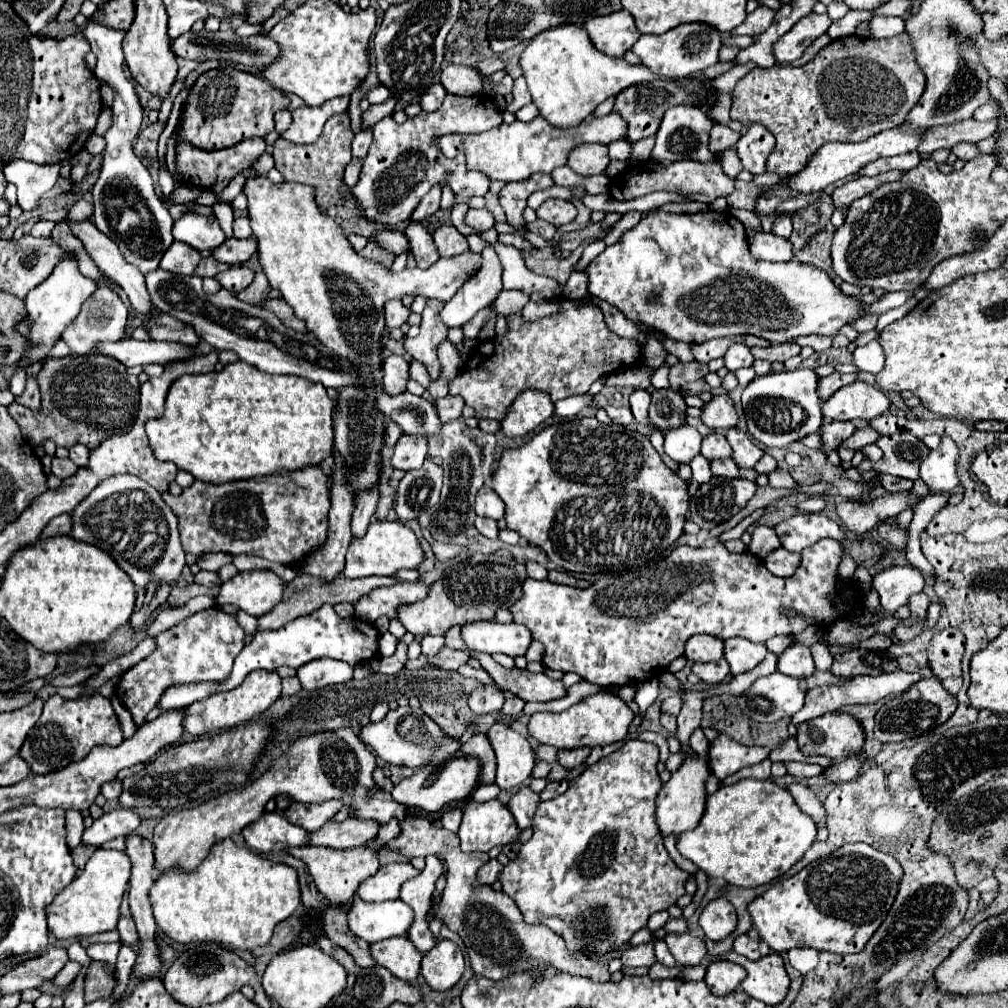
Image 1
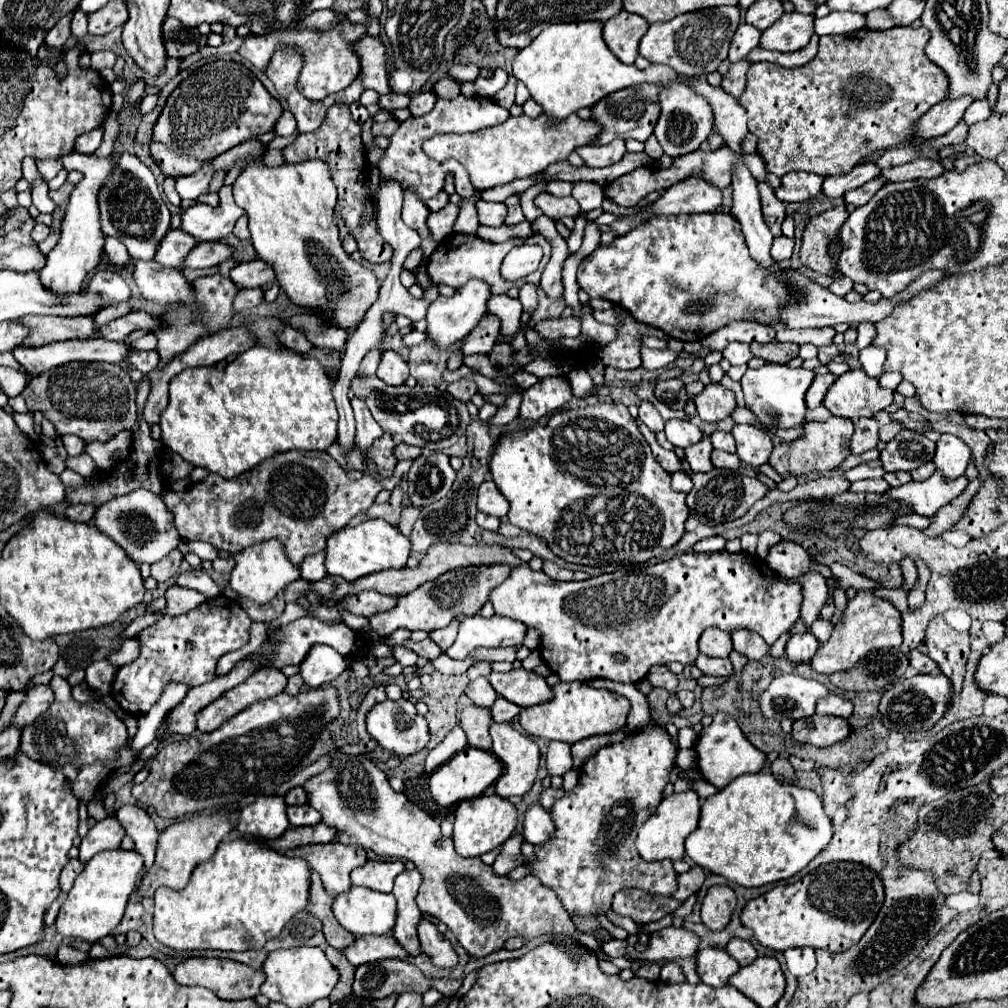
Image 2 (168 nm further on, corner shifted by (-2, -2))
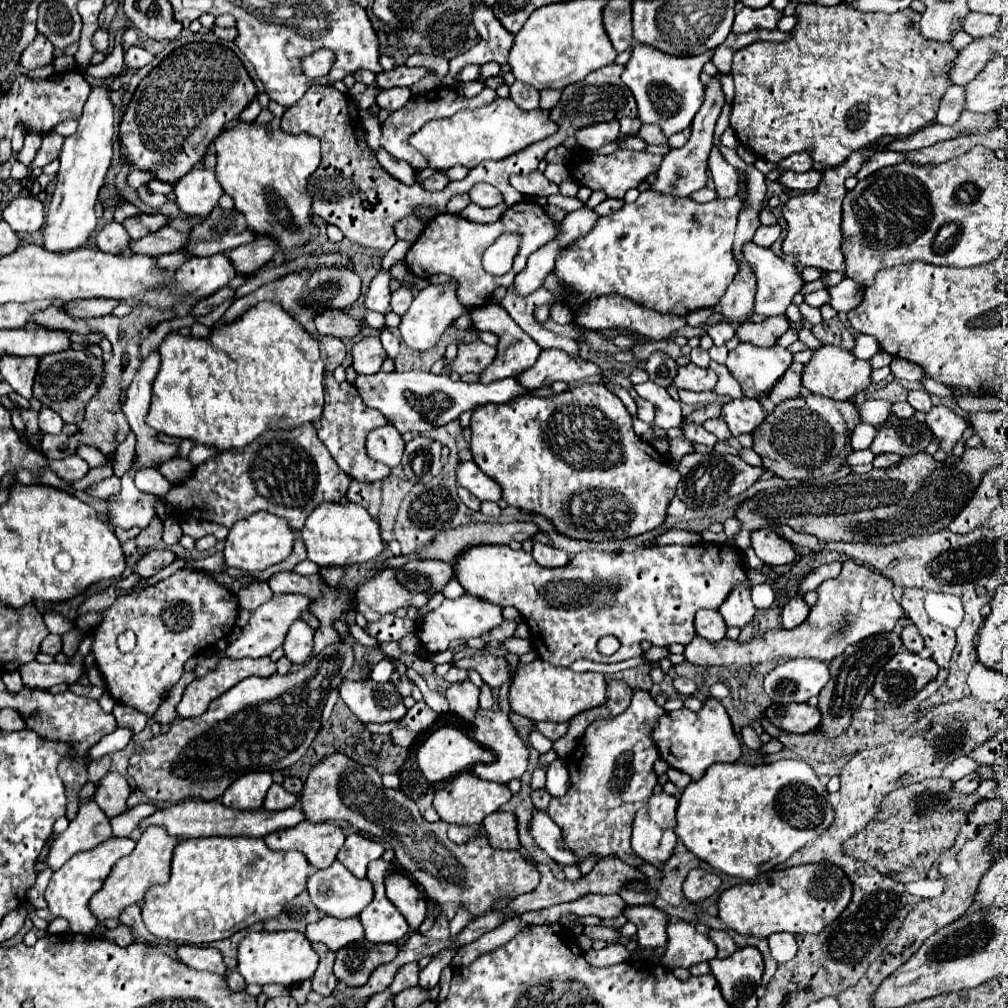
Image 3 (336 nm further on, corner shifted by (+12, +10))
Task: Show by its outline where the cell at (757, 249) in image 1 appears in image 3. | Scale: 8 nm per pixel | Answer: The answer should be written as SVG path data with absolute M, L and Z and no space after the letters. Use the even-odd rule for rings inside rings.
M772 225L772 227L760 227L754 235L754 243L760 247L770 247L778 237L780 237L780 225Z

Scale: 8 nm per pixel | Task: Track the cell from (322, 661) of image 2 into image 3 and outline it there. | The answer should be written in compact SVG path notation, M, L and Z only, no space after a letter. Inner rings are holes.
M304 621L292 623L282 647L286 651L286 657L292 661L292 665L304 665L312 655L314 629Z

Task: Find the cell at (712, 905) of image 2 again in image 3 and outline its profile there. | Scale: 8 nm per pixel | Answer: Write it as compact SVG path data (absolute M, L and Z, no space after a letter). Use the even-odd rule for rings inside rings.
M692 869L682 885L682 891L690 903L698 903L702 899L712 897L718 891L720 883L722 879L716 873L710 873L704 869Z

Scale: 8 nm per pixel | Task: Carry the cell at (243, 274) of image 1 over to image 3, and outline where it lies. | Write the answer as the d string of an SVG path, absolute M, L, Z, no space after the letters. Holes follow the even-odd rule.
M256 237L252 243L228 251L228 259L238 275L256 275L276 253L274 243L266 237Z

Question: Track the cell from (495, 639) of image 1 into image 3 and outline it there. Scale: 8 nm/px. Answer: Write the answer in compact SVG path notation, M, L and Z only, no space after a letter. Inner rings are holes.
M466 593L460 599L444 599L444 603L424 619L422 629L418 627L418 639L422 641L422 647L428 653L438 653L438 651L450 649L452 641L458 641L458 639L468 641L470 637L480 637L482 633L498 627L502 621L504 621L502 607L486 603L484 599L478 599Z

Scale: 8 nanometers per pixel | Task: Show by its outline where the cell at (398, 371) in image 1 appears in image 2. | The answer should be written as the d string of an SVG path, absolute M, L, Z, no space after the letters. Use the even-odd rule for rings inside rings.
M382 351L376 377L388 385L402 385L408 379L408 365L396 351Z

